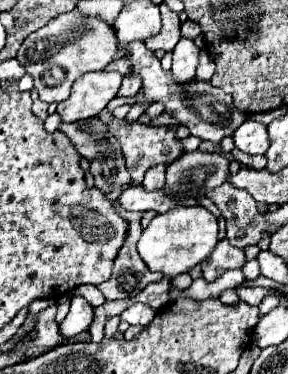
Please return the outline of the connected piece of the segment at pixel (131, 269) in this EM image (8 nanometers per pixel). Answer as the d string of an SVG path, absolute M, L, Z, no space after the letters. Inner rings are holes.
M116 202L116 210L120 210L120 214L128 220L128 236L126 236L124 248L120 250L120 254L114 262L112 278L98 286L106 300L132 298L140 290L144 290L146 284L158 282L162 278L160 274L154 274L146 268L146 264L142 262L142 258L138 256L138 250L136 250L136 242L142 234L142 228L140 228L142 212L126 212L118 202Z

